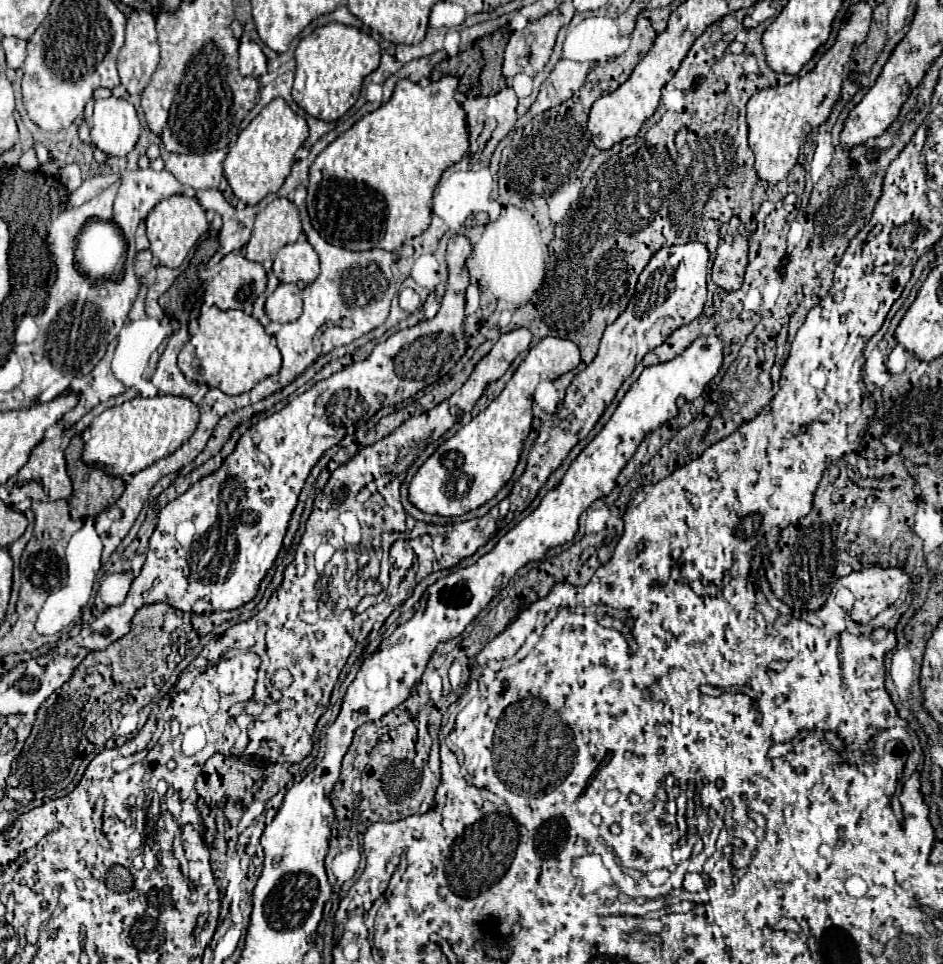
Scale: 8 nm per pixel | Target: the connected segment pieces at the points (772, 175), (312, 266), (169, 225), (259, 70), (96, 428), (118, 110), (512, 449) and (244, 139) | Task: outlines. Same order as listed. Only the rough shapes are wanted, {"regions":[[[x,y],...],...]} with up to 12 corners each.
{"regions":[[[850,8],[812,72],[748,100],[756,172],[784,180],[828,120],[872,8]],[[306,238],[278,252],[280,282],[310,284],[320,262]],[[180,194],[146,218],[150,252],[178,268],[206,230],[200,202]],[[256,42],[240,44],[240,74],[266,74],[266,56]],[[180,396],[136,398],[90,424],[84,464],[138,474],[198,426]],[[114,96],[94,102],[92,144],[118,158],[140,136],[136,108]],[[546,336],[502,394],[420,466],[410,502],[462,516],[512,478],[532,394],[580,364]],[[274,98],[224,160],[236,198],[276,194],[306,120]]]}

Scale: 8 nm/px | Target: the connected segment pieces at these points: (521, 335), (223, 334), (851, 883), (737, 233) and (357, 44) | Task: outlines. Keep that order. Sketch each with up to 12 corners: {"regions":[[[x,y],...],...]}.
{"regions":[[[528,328],[500,336],[488,356],[506,356],[506,370],[532,342]],[[200,314],[178,356],[188,380],[244,394],[278,374],[256,318]],[[850,874],[844,882],[846,894],[862,898],[868,884],[858,874]],[[734,216],[720,228],[712,280],[732,292],[742,286],[748,236]],[[318,26],[296,48],[294,102],[336,122],[380,64],[358,28]]]}

